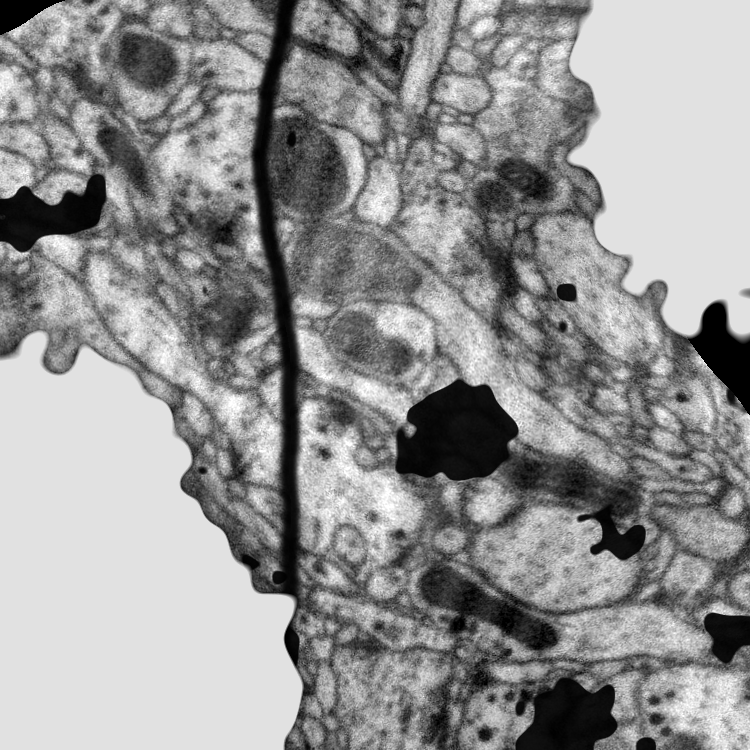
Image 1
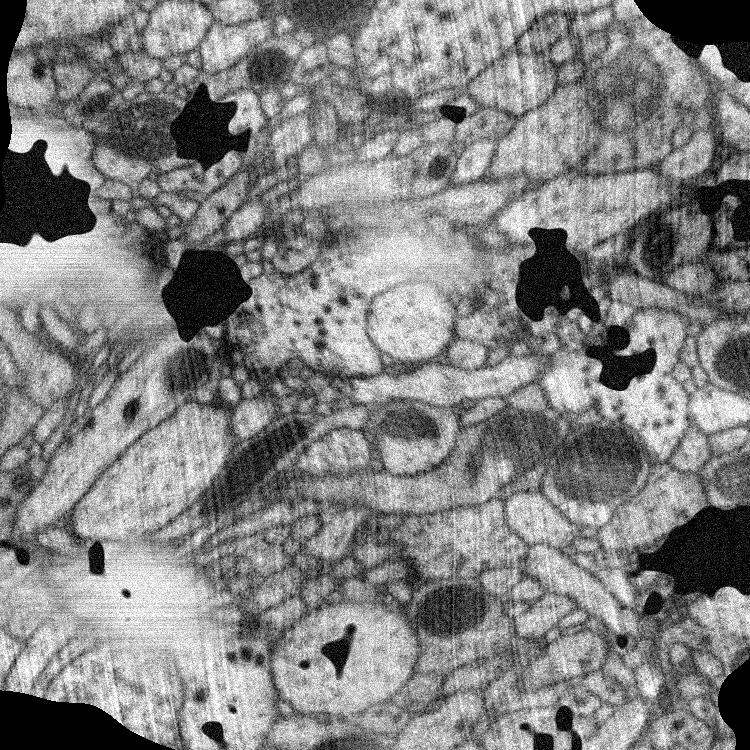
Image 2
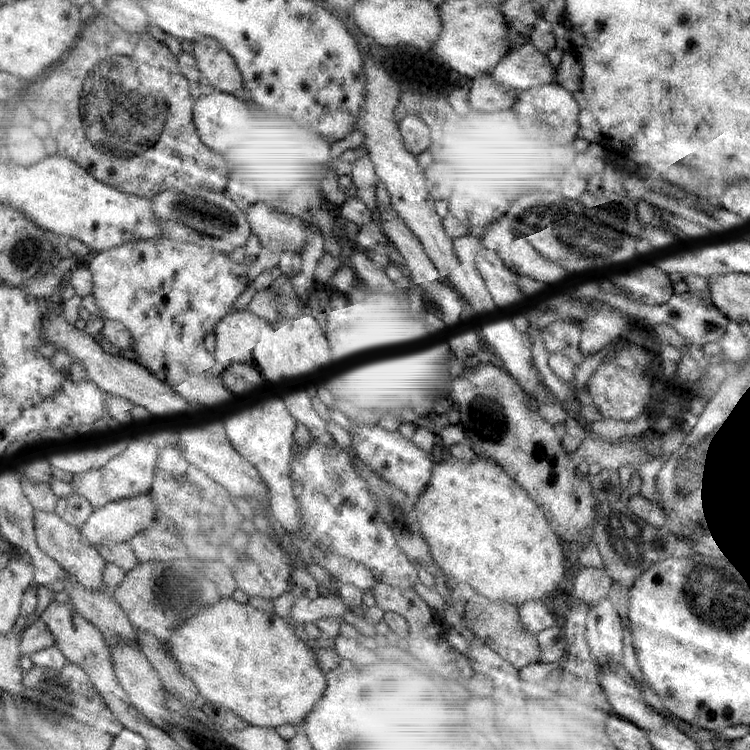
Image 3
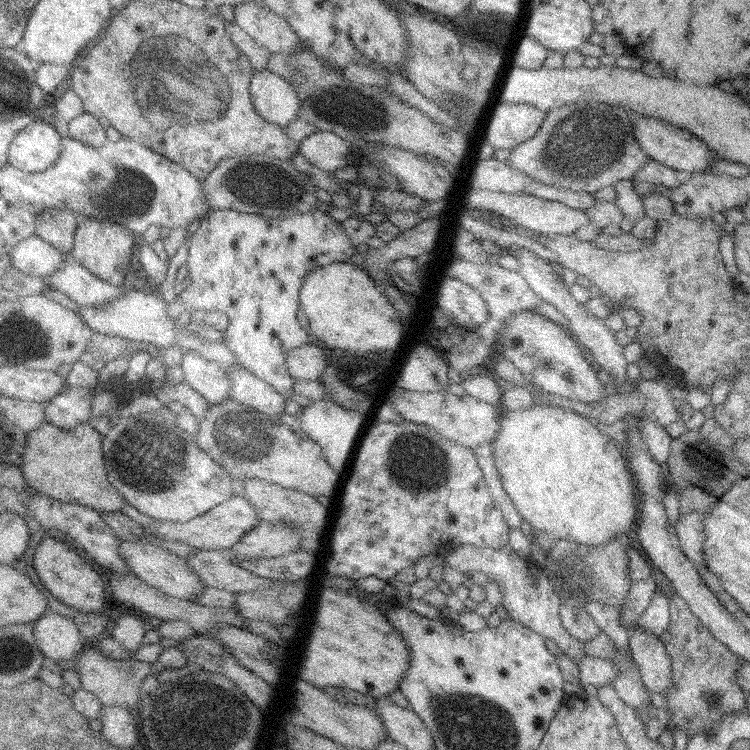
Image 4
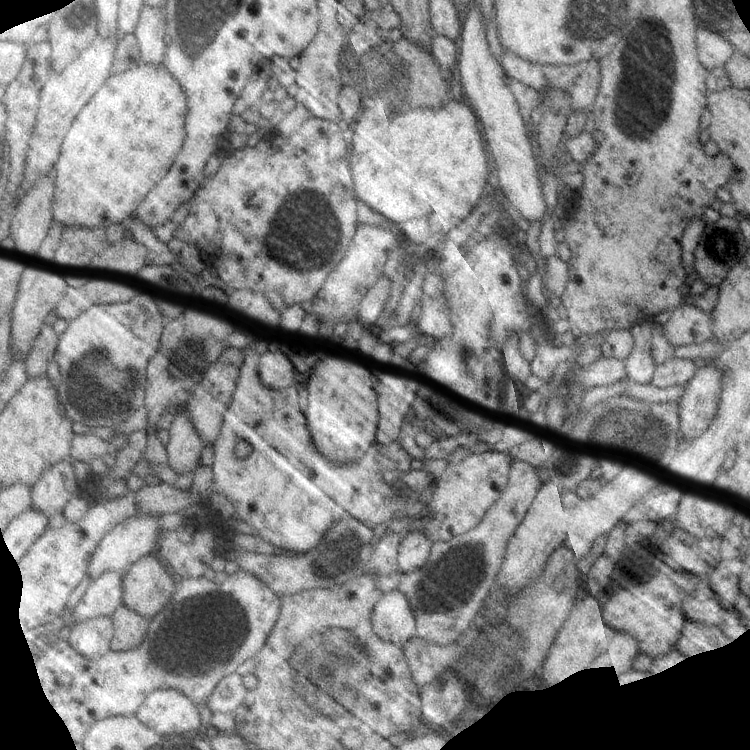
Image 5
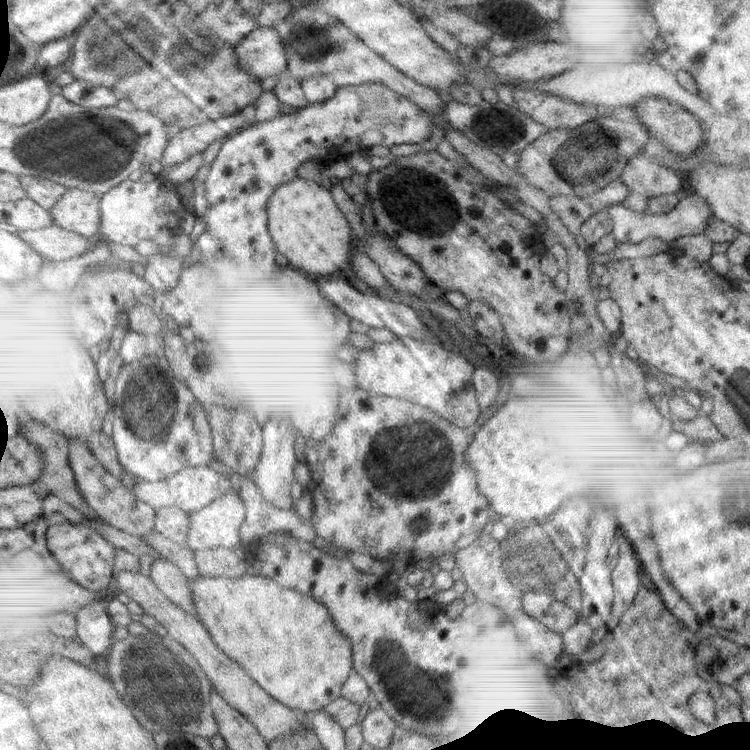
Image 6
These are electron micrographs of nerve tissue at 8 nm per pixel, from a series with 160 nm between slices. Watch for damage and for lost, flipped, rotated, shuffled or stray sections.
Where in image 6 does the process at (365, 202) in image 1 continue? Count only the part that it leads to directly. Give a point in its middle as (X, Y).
(192, 489)

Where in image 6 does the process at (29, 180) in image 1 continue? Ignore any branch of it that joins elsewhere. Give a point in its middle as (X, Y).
(17, 105)

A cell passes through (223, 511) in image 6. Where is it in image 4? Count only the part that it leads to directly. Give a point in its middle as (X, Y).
(297, 566)

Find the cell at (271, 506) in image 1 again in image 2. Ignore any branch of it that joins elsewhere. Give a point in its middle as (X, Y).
(295, 254)

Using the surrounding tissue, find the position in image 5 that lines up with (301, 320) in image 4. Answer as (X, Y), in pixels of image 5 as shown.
(305, 407)

